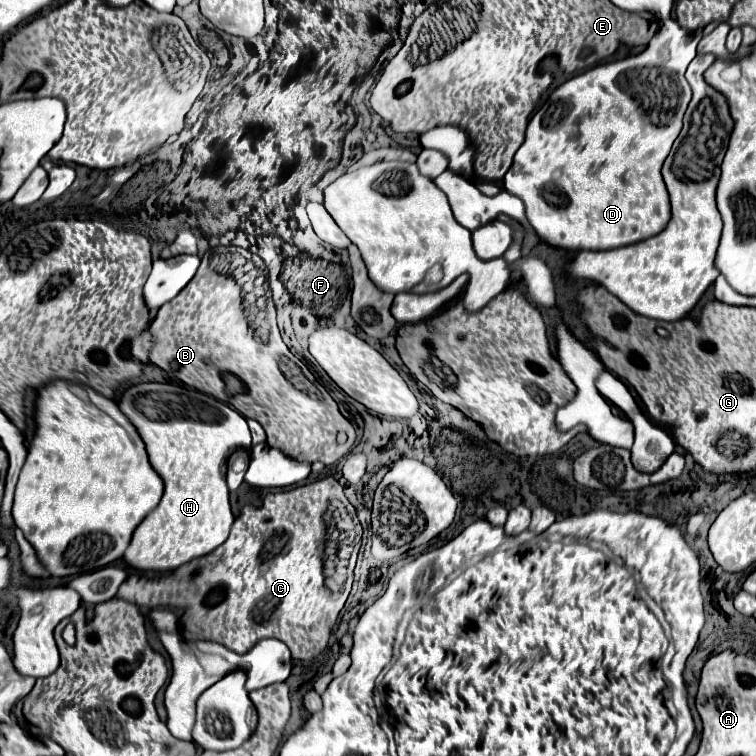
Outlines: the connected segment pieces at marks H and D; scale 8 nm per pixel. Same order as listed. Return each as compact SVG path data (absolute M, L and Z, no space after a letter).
M179 383L133 385L121 395L119 409L137 429L149 453L151 467L161 475L165 483L163 499L135 529L131 545L125 551L125 561L131 567L143 567L143 571L173 571L195 557L211 553L229 537L235 517L229 501L225 462L239 447L247 449L250 454L250 463L244 481L252 487L289 487L293 483L307 479L311 471L311 463L287 457L280 450L269 447L266 442L253 445L251 433L243 415L239 415L227 403L211 395L205 395L201 391L195 391L195 389L191 391L191 387L185 387Z
M667 19L663 23L663 27L655 33L655 37L649 41L649 45L643 53L621 59L621 61L603 63L603 65L597 65L597 67L593 67L585 73L579 73L579 75L571 77L563 85L559 85L547 97L547 101L535 111L535 115L531 117L531 121L527 125L525 143L515 153L515 161L513 161L511 169L507 171L507 175L503 179L503 187L509 193L521 197L521 201L525 203L525 209L527 209L527 219L543 241L547 241L553 247L563 247L567 251L583 251L583 249L605 251L605 249L637 243L637 241L647 239L651 235L657 235L659 231L665 229L667 221L671 219L671 209L669 209L669 195L667 195L667 189L665 189L665 183L663 183L663 177L661 177L661 165L663 165L665 157L669 155L673 141L677 139L677 135L681 131L681 121L683 121L685 109L691 101L691 87L685 81L685 69L695 59L695 55L697 55L695 49L697 49L697 43L701 41L701 37L703 37L703 33L699 29L697 31L687 31L687 29L679 27L677 21Z

